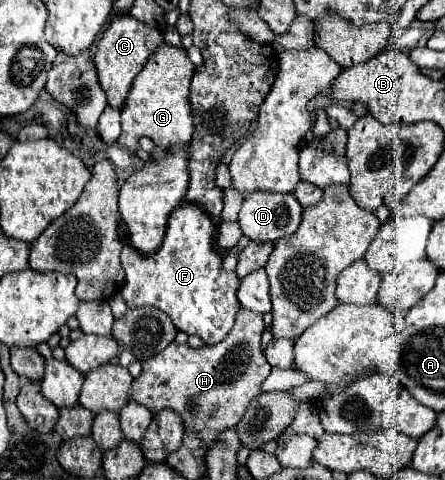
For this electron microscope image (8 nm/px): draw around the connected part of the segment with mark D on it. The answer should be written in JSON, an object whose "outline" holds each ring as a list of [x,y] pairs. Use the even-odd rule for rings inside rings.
{"outline":[[[257,192],[243,200],[243,208],[239,212],[241,232],[253,242],[271,242],[275,244],[279,238],[293,234],[299,228],[303,208],[297,206],[297,198],[293,194],[265,194]]]}

